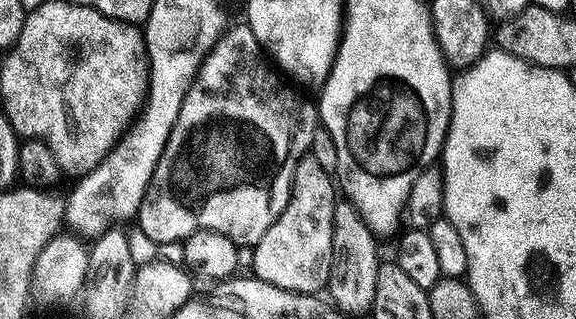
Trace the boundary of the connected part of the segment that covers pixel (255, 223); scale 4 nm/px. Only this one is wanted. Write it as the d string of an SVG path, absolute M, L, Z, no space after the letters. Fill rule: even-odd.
M245 24L232 26L223 29L207 49L186 87L179 115L160 152L150 183L146 185L146 195L138 209L136 223L143 236L154 242L174 244L197 230L211 230L228 236L239 247L252 248L276 217L276 210L270 207L270 197L274 194L278 173L282 169L285 171L291 161L298 102L293 92L282 83L283 75L268 61L252 28Z

